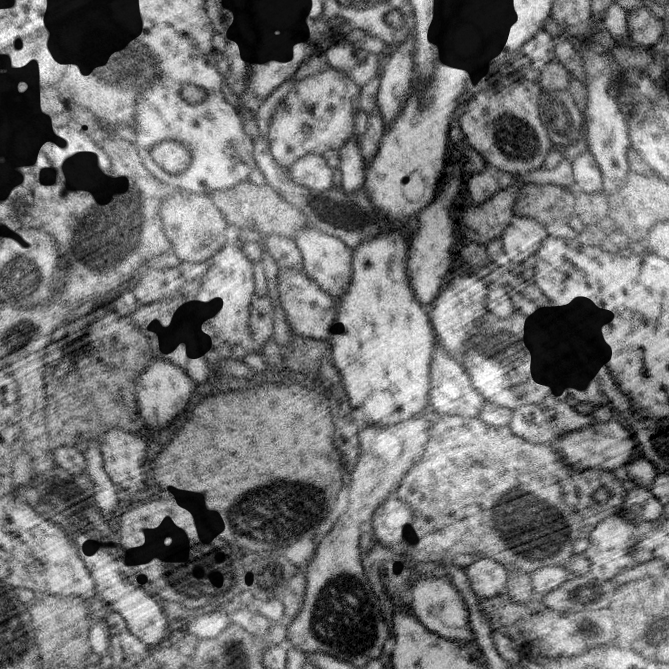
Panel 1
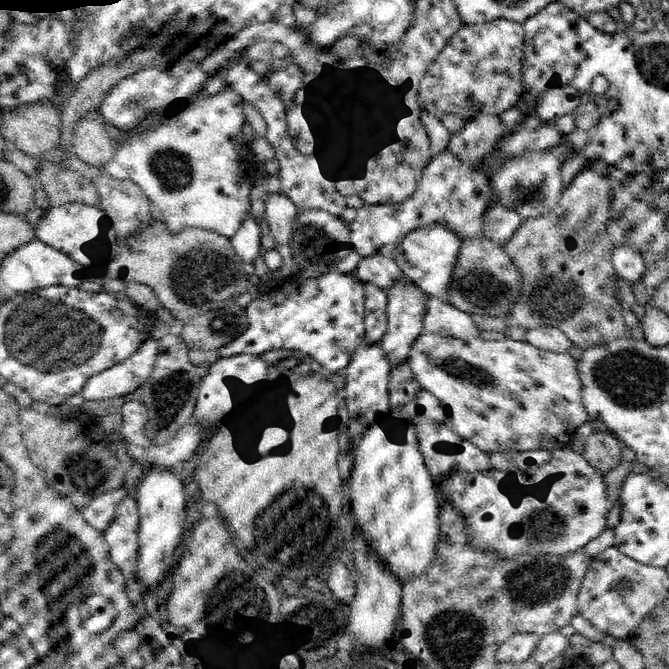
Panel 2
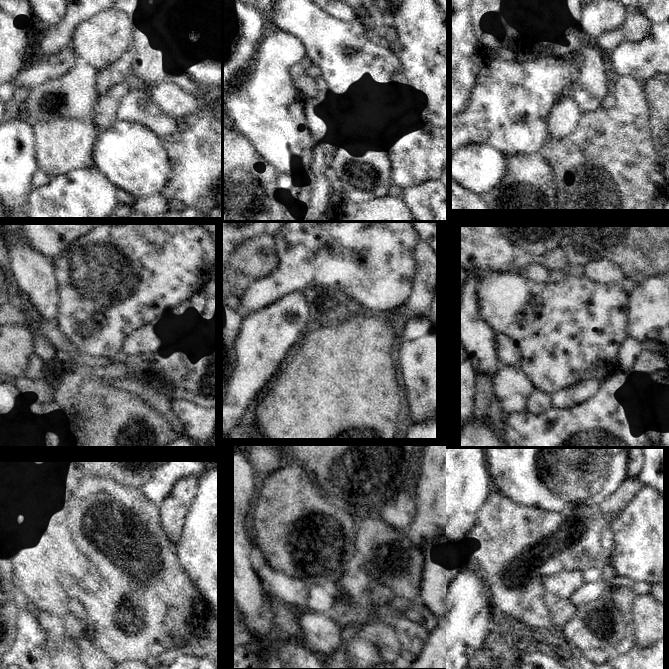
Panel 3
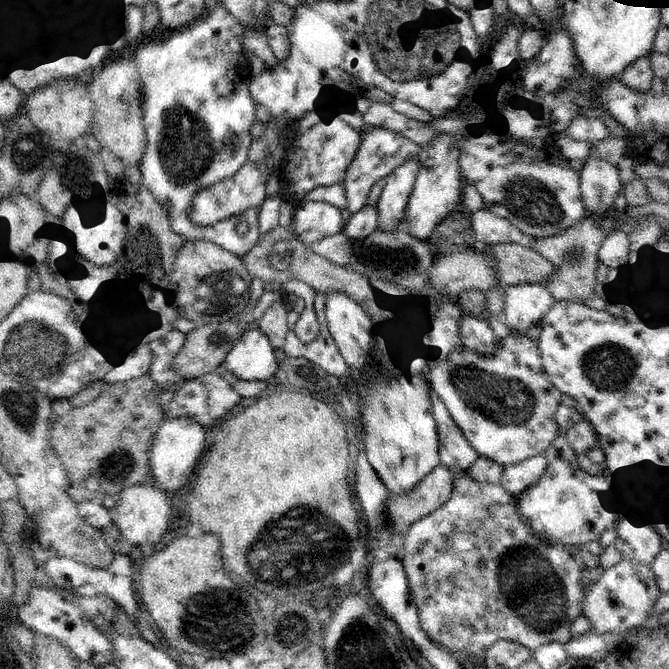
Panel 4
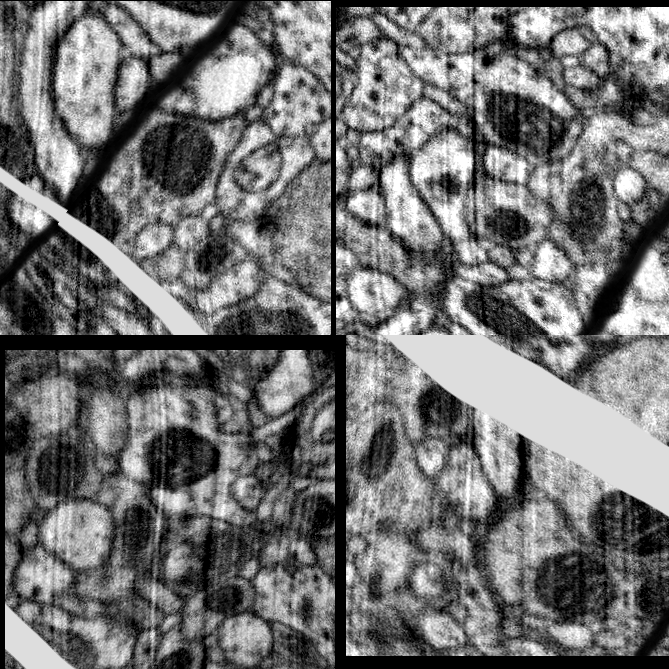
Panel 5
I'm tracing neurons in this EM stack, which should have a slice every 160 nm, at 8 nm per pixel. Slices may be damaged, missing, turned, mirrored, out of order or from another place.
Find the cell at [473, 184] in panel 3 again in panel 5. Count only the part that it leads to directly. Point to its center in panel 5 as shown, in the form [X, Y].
[441, 172]

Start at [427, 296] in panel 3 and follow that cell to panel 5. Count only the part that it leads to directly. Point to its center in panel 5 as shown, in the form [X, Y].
[368, 206]

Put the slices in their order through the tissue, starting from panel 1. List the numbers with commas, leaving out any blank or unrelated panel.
1, 4, 5, 2, 3

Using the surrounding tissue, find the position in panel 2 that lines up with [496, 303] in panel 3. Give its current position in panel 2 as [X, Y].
[421, 356]

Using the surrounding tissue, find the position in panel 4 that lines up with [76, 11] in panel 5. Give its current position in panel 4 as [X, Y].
[397, 404]

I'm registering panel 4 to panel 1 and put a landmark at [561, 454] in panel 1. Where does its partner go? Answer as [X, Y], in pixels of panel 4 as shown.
[562, 512]

